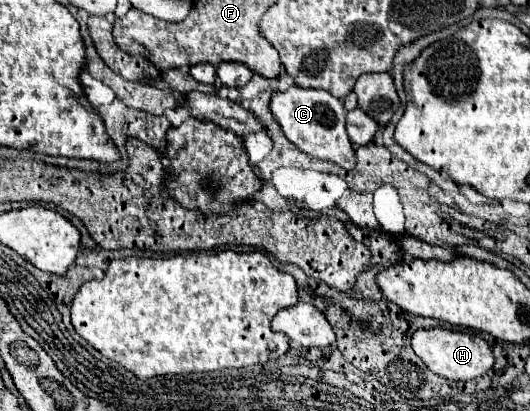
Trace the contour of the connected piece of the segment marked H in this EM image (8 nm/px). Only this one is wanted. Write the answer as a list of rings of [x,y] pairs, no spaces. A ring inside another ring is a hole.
[[[427,328],[427,330],[417,330],[411,338],[411,346],[415,354],[425,362],[425,366],[449,380],[473,380],[487,370],[491,370],[495,358],[491,346],[479,336],[479,334],[463,334],[463,332],[453,332],[445,328]]]

